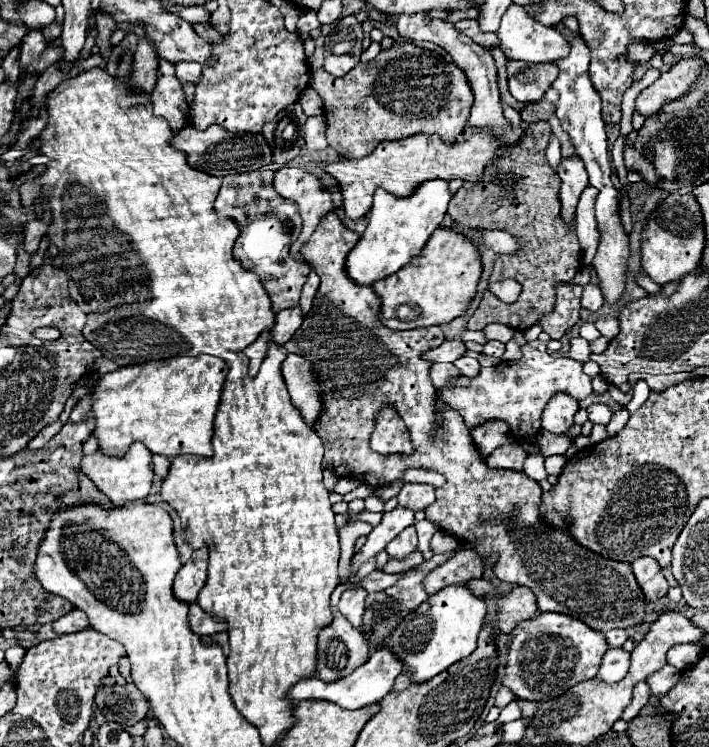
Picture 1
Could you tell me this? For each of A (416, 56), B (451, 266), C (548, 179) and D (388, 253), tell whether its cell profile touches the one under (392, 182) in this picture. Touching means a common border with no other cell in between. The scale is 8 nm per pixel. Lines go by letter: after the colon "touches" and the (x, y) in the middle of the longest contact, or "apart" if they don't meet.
A: touches (403, 139)
B: apart
C: touches (486, 168)
D: touches (402, 196)

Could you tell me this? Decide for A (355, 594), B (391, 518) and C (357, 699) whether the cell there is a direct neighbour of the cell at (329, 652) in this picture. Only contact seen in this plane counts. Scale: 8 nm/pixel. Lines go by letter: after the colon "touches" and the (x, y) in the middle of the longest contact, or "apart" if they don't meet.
A: touches (341, 613)
B: touches (365, 561)
C: touches (348, 674)

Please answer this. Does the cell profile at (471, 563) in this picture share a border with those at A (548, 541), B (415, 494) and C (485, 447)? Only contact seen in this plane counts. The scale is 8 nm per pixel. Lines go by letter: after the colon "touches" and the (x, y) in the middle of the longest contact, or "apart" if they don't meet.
A: touches (479, 554)
B: apart
C: apart

